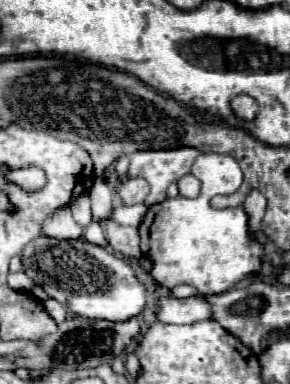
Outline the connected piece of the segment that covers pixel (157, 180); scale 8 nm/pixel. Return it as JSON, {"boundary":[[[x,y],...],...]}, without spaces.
{"boundary":[[[192,147],[166,151],[136,151],[134,155],[130,155],[128,177],[144,177],[150,183],[152,191],[144,201],[150,207],[166,199],[166,189],[170,183],[190,173],[190,167],[198,155],[200,151]]]}

